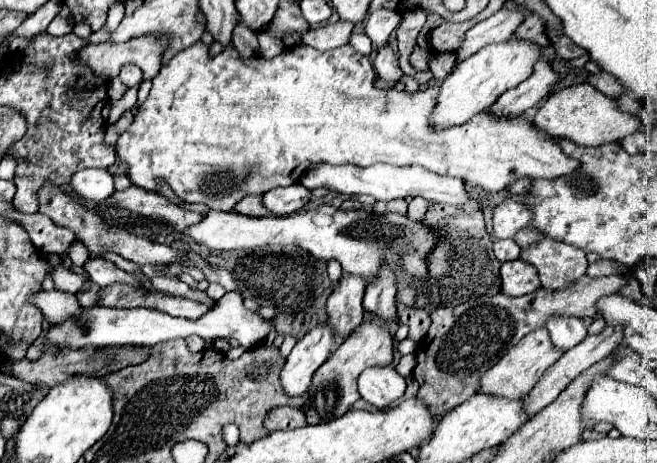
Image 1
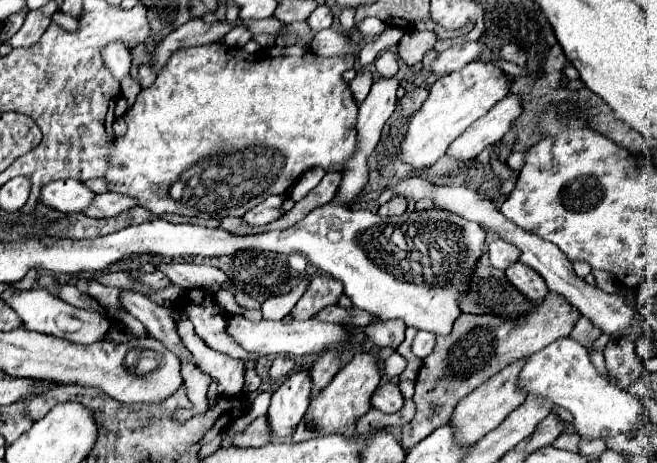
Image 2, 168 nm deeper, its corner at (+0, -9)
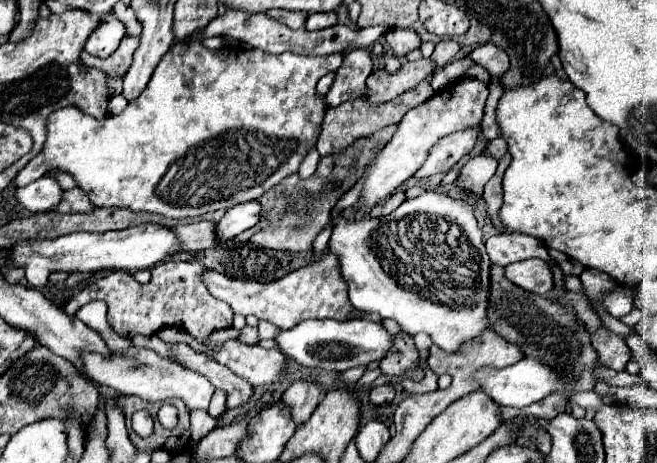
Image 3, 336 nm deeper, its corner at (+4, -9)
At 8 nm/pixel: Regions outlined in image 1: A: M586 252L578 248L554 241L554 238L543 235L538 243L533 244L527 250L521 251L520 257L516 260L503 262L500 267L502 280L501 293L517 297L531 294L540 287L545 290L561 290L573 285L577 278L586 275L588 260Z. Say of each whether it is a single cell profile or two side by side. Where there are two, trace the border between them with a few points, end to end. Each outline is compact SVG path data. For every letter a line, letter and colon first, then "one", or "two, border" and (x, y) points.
A: two, border (519, 257), (535, 268), (541, 286)

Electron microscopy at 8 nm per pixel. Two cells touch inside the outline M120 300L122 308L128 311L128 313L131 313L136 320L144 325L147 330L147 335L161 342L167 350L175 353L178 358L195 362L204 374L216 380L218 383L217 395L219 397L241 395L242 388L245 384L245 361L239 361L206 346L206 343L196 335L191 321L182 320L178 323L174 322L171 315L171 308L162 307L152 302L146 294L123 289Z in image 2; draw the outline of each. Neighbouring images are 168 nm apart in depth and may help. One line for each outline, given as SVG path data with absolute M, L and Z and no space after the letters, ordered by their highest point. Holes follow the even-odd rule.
M123 289L120 300L122 308L144 325L147 335L161 342L178 358L195 362L178 336L177 323L172 319L171 308L162 307L152 302L146 294L134 290Z
M189 320L179 321L176 324L176 328L181 342L188 352L192 354L192 357L195 360L198 368L203 371L204 374L207 374L210 376L210 378L217 381L217 395L219 397L241 395L242 388L245 384L245 361L239 361L238 359L234 359L226 354L222 354L219 351L206 346L206 343L204 343L204 341L202 341L202 339L196 335L194 326L192 326L191 321Z

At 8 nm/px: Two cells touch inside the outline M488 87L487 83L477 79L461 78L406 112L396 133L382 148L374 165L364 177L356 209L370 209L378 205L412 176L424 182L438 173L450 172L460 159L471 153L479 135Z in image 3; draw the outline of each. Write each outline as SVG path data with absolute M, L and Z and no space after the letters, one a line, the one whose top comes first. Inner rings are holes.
M461 78L444 87L442 91L435 92L421 105L406 112L398 124L396 133L382 148L374 165L370 167L370 171L364 177L364 185L360 189L356 209L363 207L370 209L374 205L378 205L395 192L400 184L411 179L418 168L424 164L430 148L439 139L454 132L480 125L488 97L488 87L487 83L477 81L477 79Z
M480 125L454 132L439 139L427 155L424 164L414 173L421 182L429 177L450 172L452 167L471 153L476 145Z

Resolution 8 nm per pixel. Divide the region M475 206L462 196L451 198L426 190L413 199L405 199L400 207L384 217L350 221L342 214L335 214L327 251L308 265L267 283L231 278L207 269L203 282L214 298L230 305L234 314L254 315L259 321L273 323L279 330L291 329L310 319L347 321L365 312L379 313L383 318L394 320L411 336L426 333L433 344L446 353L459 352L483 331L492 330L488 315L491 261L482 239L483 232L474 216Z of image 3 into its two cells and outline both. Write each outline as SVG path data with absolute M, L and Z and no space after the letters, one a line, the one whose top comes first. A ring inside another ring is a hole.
M426 190L413 199L405 199L400 207L384 217L350 221L342 214L335 214L327 250L339 257L349 300L355 310L379 313L383 318L394 320L411 336L426 333L433 344L446 353L459 352L483 331L492 330L488 315L491 261L474 216L475 206L462 196L451 198Z
M330 250L308 265L267 283L231 278L213 269L205 270L203 282L214 298L230 305L234 314L244 317L254 315L259 321L273 323L279 330L291 329L297 323L310 319L347 321L365 314L352 306L348 286L339 266L339 257L331 254Z

